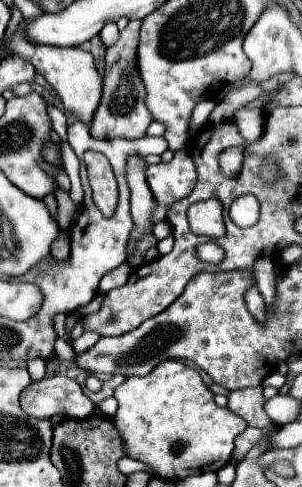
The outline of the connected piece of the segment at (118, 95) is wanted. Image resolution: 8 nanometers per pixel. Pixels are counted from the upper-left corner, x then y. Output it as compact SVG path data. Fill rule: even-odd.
M129 21L119 39L105 51L105 75L103 75L103 95L101 103L91 121L93 137L125 137L139 139L145 135L145 129L153 121L149 109L145 107L145 87L141 85L141 75L137 69L137 45L139 45L141 21Z

